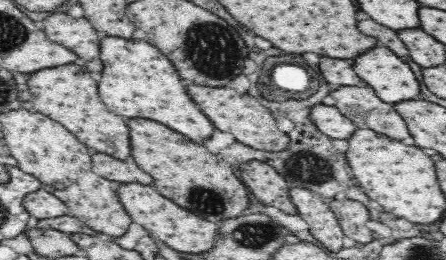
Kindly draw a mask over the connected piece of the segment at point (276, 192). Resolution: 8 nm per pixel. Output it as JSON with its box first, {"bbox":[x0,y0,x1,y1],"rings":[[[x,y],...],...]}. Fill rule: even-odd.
{"bbox":[239,160,297,215],"rings":[[[252,160],[241,163],[239,167],[240,179],[258,201],[290,215],[297,213],[289,196],[287,181],[271,165]]]}

